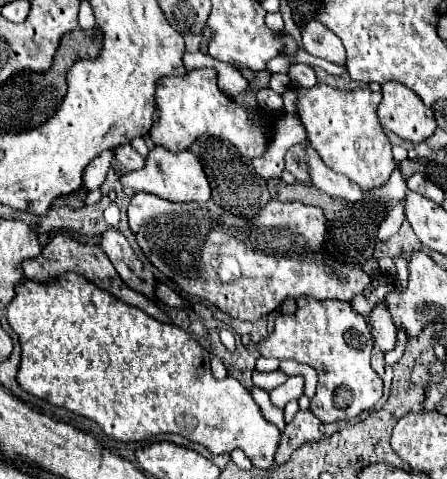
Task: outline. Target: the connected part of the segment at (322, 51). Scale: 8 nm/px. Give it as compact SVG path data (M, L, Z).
M310 19L300 29L300 33L302 33L302 49L306 53L320 57L320 59L326 59L326 61L336 63L336 65L344 65L344 59L346 59L344 45L328 27Z

